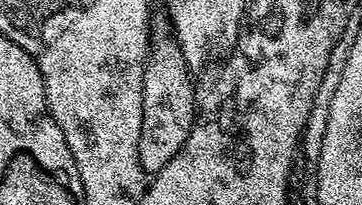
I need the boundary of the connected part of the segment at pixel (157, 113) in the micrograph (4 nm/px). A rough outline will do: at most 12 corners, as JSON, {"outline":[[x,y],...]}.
{"outline":[[155,18],[142,78],[138,160],[152,177],[196,118],[191,68]]}

